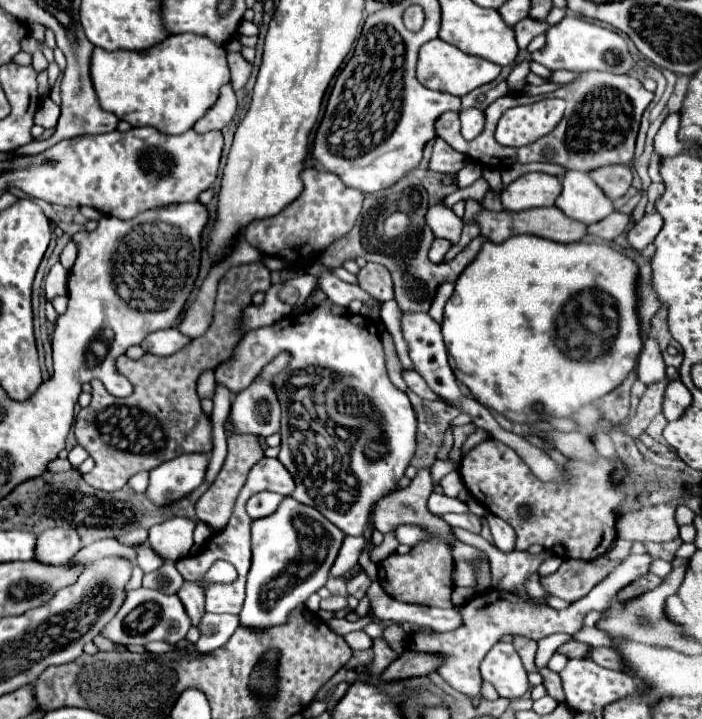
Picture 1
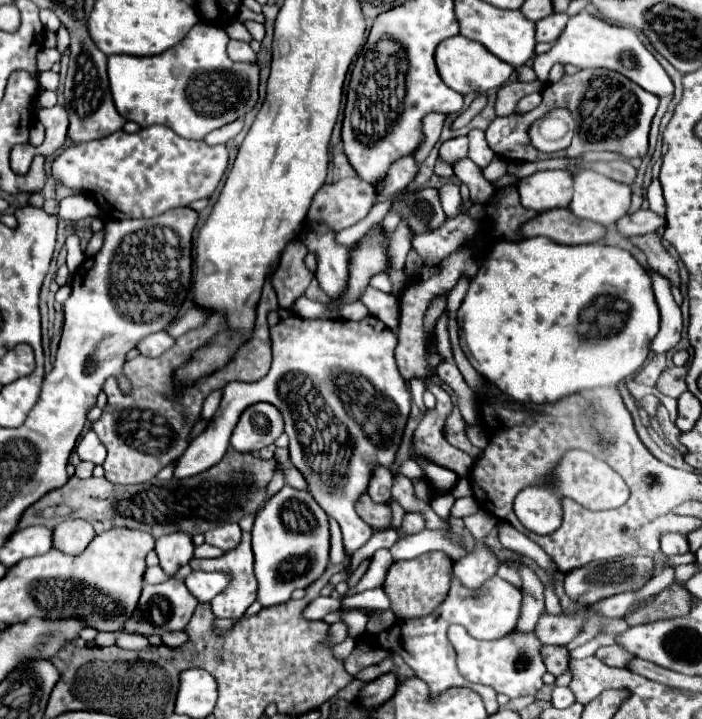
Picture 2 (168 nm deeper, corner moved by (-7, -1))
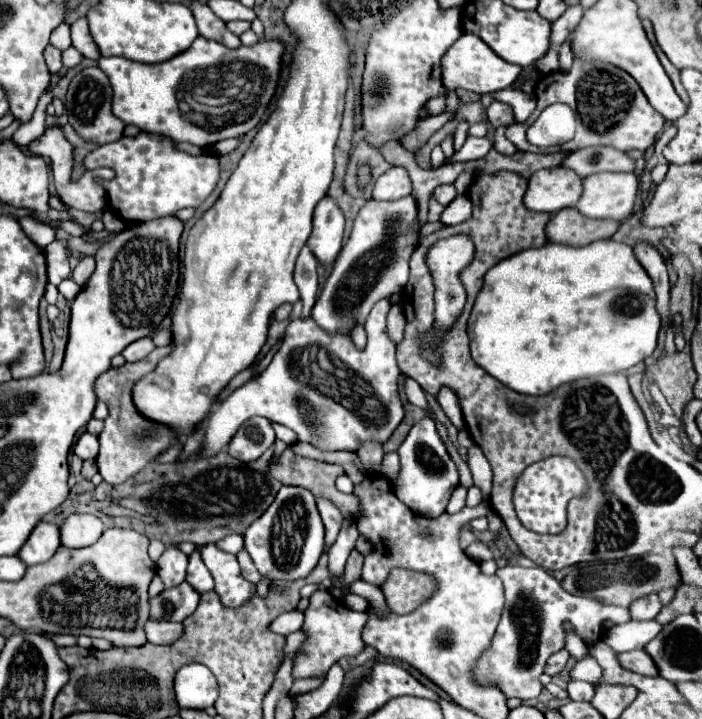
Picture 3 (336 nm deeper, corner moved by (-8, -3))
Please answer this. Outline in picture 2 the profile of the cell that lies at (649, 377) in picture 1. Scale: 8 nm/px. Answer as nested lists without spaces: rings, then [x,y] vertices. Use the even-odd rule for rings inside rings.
[[[653,272],[651,278],[653,278],[655,300],[661,310],[661,328],[651,342],[651,352],[653,354],[667,354],[671,348],[675,348],[675,344],[681,338],[681,328],[683,328],[681,310],[679,310],[677,302],[673,300],[667,280],[657,272]]]

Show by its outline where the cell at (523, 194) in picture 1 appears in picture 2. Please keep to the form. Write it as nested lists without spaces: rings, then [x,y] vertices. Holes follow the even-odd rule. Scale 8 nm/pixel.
[[[543,170],[517,182],[521,204],[529,210],[565,208],[573,196],[573,176],[567,170]]]

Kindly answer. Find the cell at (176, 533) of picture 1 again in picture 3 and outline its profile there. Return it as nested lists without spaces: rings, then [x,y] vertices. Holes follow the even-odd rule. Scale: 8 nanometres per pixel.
[[[168,546],[164,550],[156,566],[166,588],[174,588],[186,580],[186,564],[188,564],[188,556],[182,554],[178,548]]]

